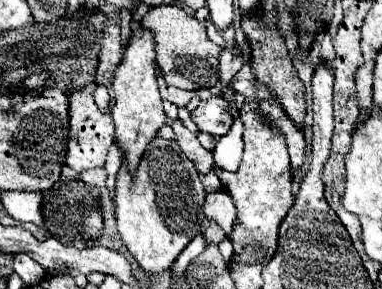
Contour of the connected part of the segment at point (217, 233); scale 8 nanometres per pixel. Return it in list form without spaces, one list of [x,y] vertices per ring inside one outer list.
[[[211,221],[211,223],[207,225],[207,229],[205,229],[205,245],[217,245],[217,243],[221,243],[223,239],[225,239],[223,229],[221,229],[215,221]]]

